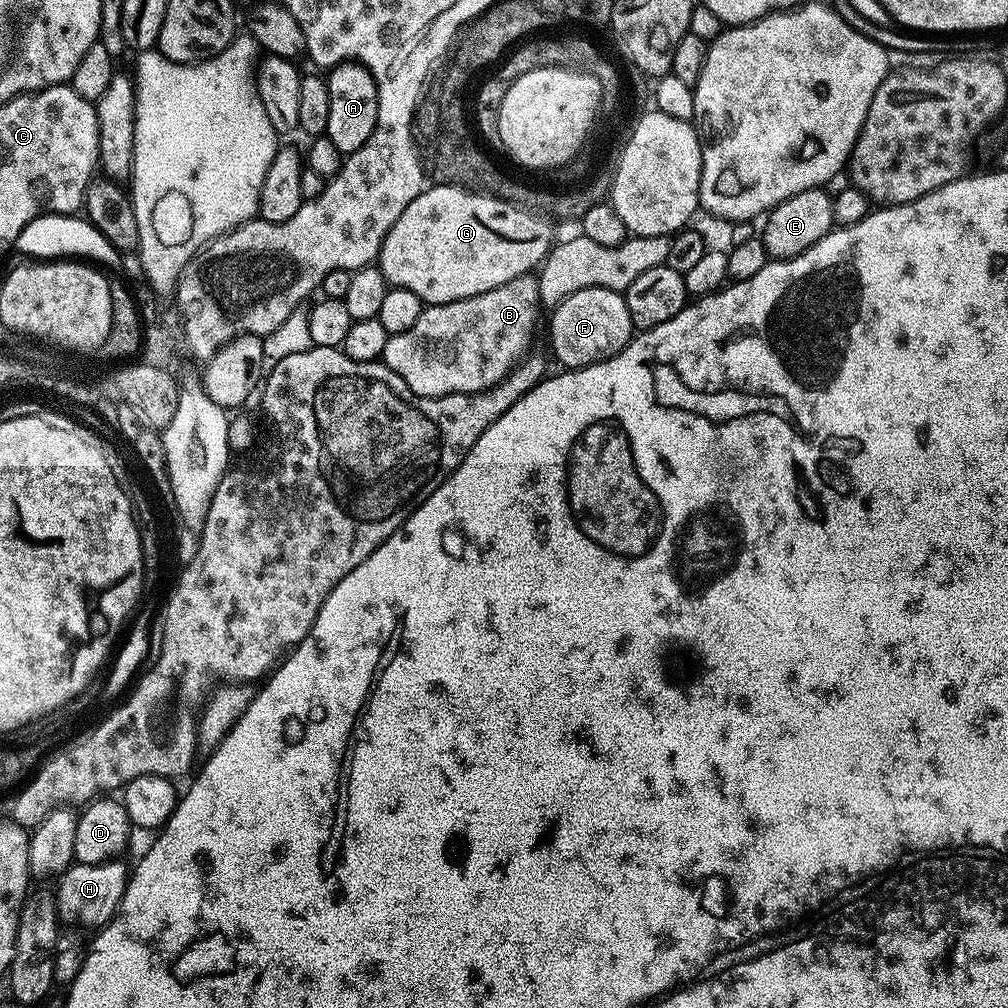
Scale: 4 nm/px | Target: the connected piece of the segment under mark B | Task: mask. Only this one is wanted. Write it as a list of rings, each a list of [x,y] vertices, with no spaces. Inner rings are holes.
[[[532,274],[514,278],[510,282],[506,282],[494,290],[486,290],[486,294],[462,298],[458,302],[450,302],[449,304],[433,304],[425,307],[424,312],[418,318],[418,322],[414,322],[414,326],[410,330],[389,335],[382,357],[383,367],[387,369],[395,379],[401,380],[404,387],[407,388],[409,392],[413,392],[416,396],[433,397],[449,396],[450,394],[466,394],[467,392],[484,392],[487,388],[492,388],[494,385],[500,384],[508,379],[513,369],[527,357],[524,355],[527,354],[528,347],[532,344],[532,335],[536,332],[536,319],[540,316],[540,307],[542,307],[540,285],[537,277]]]

